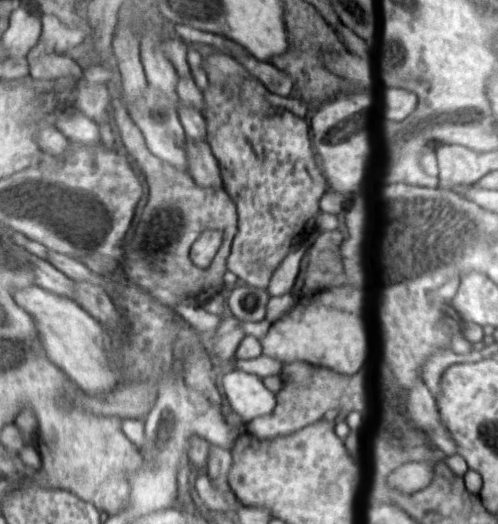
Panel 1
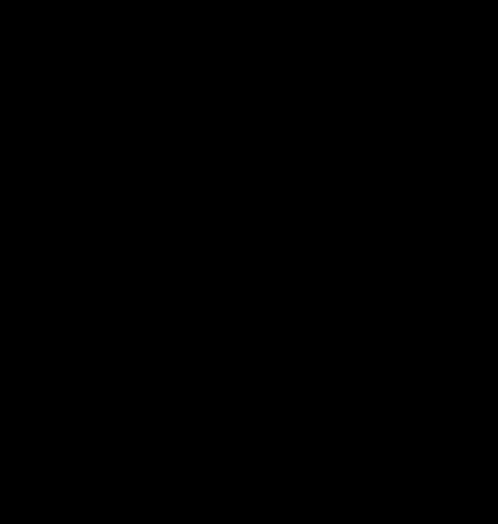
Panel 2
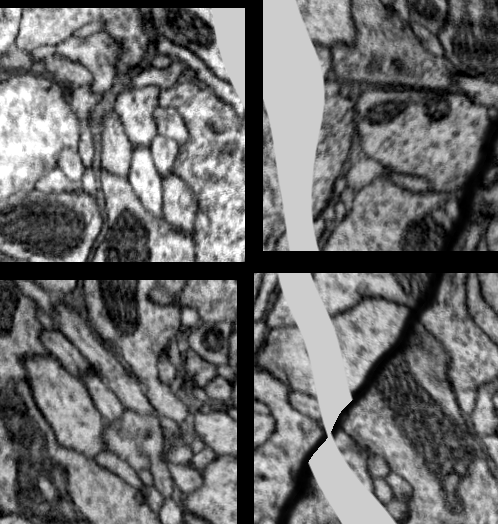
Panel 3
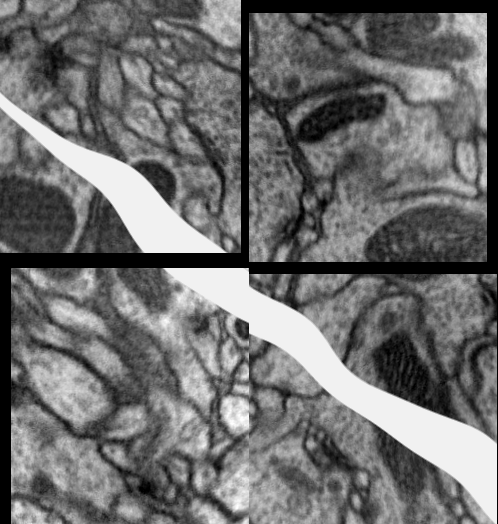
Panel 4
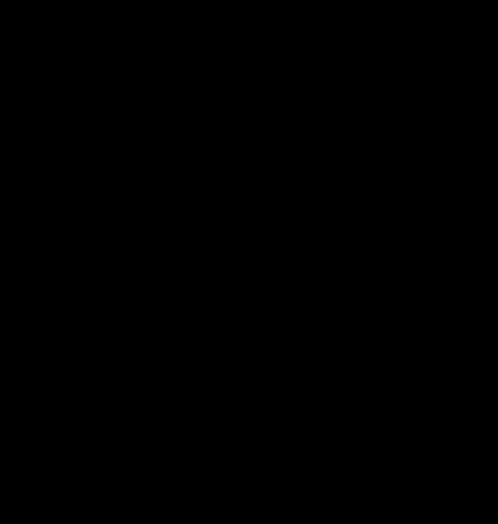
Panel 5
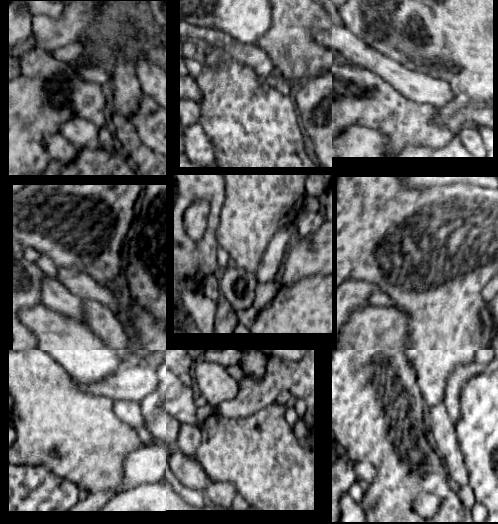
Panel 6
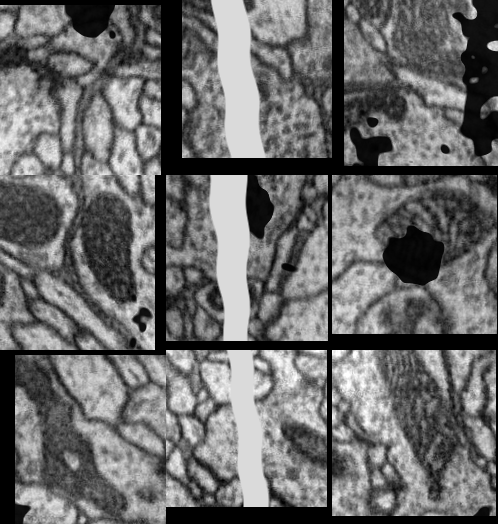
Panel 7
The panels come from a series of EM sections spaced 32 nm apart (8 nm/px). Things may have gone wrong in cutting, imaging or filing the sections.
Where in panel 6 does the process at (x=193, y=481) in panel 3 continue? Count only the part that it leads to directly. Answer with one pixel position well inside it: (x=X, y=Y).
(x=190, y=439)

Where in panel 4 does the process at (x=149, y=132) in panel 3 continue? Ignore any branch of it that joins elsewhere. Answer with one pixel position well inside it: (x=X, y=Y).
(x=137, y=68)

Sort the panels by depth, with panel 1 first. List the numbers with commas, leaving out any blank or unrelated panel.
1, 6, 4, 7, 3

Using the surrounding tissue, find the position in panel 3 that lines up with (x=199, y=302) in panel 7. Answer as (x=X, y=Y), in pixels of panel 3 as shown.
(x=192, y=346)

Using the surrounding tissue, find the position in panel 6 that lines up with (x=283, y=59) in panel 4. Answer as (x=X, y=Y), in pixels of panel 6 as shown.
(x=299, y=32)

